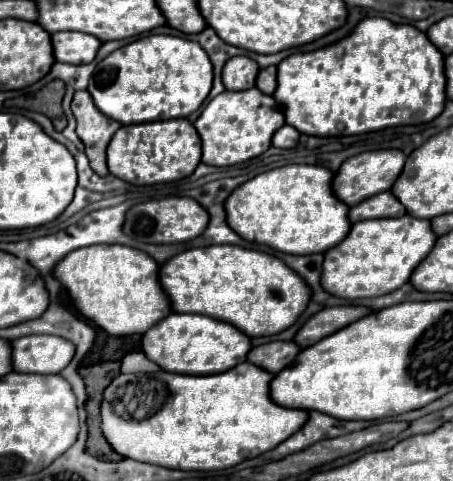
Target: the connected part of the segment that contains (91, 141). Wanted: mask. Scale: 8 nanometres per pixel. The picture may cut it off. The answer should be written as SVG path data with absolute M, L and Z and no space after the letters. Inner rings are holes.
M89 91L75 93L71 101L71 109L77 119L77 135L85 143L85 155L89 157L89 165L97 175L105 177L109 173L105 149L121 125L109 119L107 115L103 115L95 107Z

